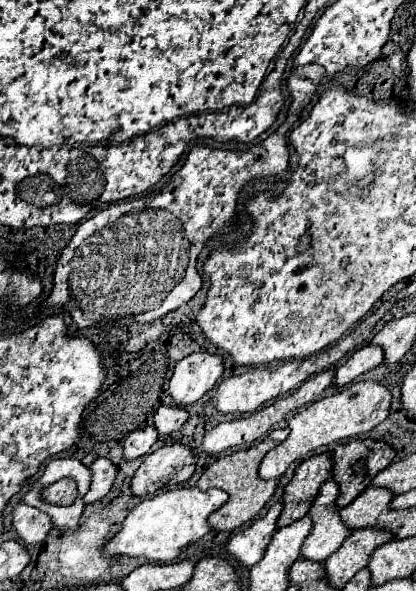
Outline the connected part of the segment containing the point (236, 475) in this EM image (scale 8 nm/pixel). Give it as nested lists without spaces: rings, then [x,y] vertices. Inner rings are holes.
[[[279,427],[275,431],[271,431],[261,443],[245,449],[245,451],[237,451],[233,455],[227,455],[227,457],[221,457],[217,459],[199,479],[197,487],[199,489],[207,489],[207,487],[217,487],[217,489],[223,489],[225,493],[229,493],[229,501],[227,505],[223,505],[223,509],[219,509],[215,515],[209,517],[211,521],[211,527],[217,529],[217,531],[233,531],[233,529],[239,529],[241,525],[245,525],[247,521],[253,521],[259,511],[265,507],[265,503],[273,497],[279,481],[265,481],[259,477],[259,465],[263,461],[263,457],[275,449],[279,443],[283,443],[289,435],[289,427]]]

